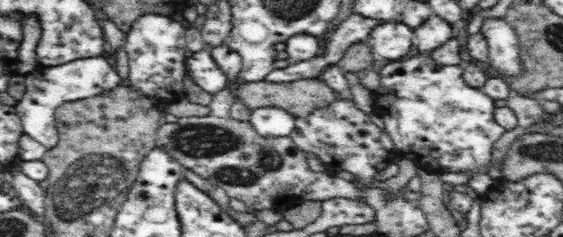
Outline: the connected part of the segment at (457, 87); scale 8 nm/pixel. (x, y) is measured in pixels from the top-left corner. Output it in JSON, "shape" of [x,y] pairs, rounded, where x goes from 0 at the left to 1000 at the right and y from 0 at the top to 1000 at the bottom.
{"shape":[[[762,72],[751,122],[735,131],[737,207],[714,253],[677,291],[677,359],[664,392],[670,435],[663,477],[680,502],[682,553],[714,662],[764,722],[835,730],[838,755],[829,781],[856,823],[879,781],[879,759],[869,747],[877,675],[872,624],[899,557],[879,511],[879,418],[853,367],[829,350],[822,278],[773,262],[771,224],[805,160],[798,97],[780,72]]]}

